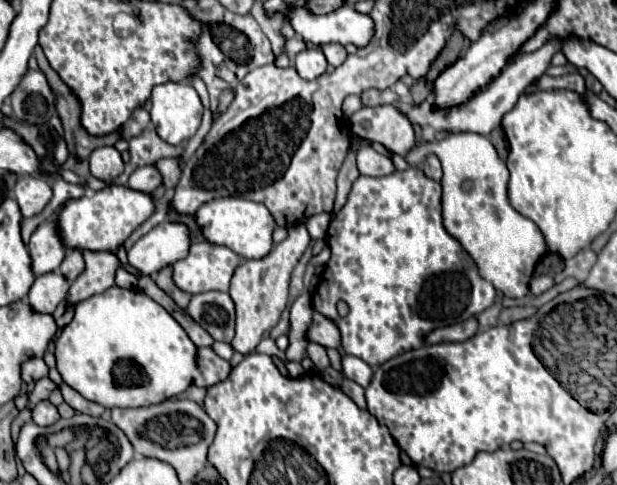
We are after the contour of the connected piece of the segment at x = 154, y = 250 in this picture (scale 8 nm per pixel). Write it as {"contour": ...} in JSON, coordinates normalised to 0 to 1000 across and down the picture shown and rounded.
{"contour":[[[263,458],[256,466],[250,466],[240,482],[233,482],[207,520],[207,540],[211,548],[217,548],[220,557],[227,557],[230,565],[250,565],[259,561],[259,553],[279,548],[285,536],[295,536],[298,528],[305,528],[305,511],[308,511],[308,474],[298,458]]]}

